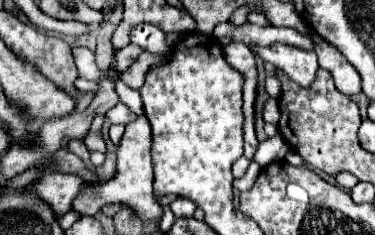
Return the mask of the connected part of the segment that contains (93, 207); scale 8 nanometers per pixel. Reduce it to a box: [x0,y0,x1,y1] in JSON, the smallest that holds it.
[72,115,162,219]

